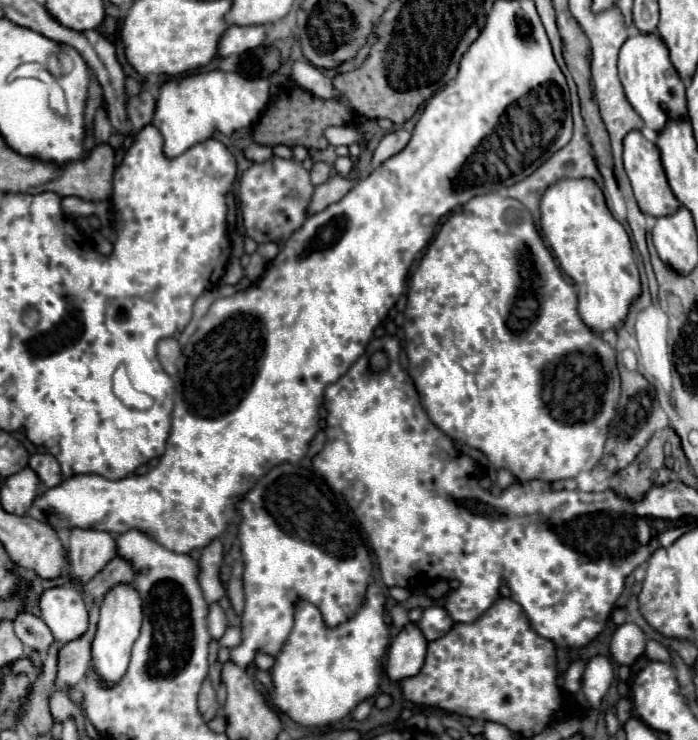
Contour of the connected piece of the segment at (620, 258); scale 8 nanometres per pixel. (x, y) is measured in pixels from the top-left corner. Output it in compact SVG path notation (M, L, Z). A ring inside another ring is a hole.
M592 179L556 181L546 189L540 211L542 231L560 267L574 281L582 321L598 335L620 329L628 317L630 305L640 297L642 289L630 237L608 211L600 187Z

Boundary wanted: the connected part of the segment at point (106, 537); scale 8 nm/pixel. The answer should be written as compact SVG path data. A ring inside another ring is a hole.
M72 529L68 541L68 561L72 563L72 579L78 585L84 585L118 555L118 551L114 551L114 539L116 537L108 531Z

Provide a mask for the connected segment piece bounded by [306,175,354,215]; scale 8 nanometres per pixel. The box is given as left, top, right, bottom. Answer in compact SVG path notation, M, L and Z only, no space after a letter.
M340 175L330 177L324 185L318 185L316 187L316 191L312 195L312 203L308 205L308 211L306 213L308 215L314 215L314 213L326 209L330 203L340 201L350 191L352 185L354 183L350 179L346 179L346 177L340 177Z

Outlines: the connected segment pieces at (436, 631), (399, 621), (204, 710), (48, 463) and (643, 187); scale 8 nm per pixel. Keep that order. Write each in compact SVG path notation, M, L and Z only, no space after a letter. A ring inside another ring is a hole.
M444 607L424 609L424 615L418 621L418 627L422 629L422 633L428 641L434 641L434 639L446 635L452 625L454 625L454 621L450 619L450 613Z
M396 605L396 607L390 609L390 617L392 617L392 623L396 627L400 627L400 629L408 623L408 611L404 607L400 607L400 605Z
M208 679L204 681L204 685L202 685L202 689L200 689L198 707L200 707L200 713L202 713L202 717L204 717L206 721L210 721L210 719L218 713L218 709L220 709L220 705L218 705L218 701L216 701L216 691L214 691L214 687L210 685Z
M48 453L32 454L28 465L37 473L46 488L57 486L63 481L58 461Z
M630 131L624 137L624 169L630 180L634 197L640 205L640 211L652 217L664 217L678 211L680 203L674 199L674 193L670 191L670 185L666 181L662 163L660 163L660 151L654 143L650 143L640 131Z

